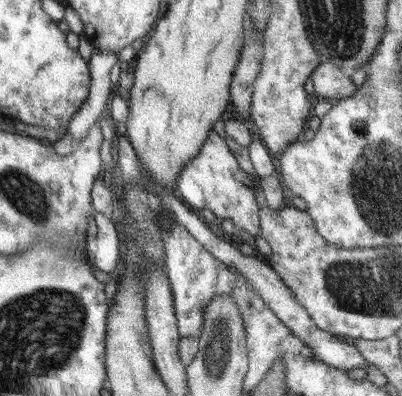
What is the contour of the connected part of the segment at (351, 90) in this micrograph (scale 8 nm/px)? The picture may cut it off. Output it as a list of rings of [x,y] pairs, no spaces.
[[[322,59],[318,67],[312,71],[310,78],[314,82],[316,94],[330,101],[350,98],[358,92],[358,86],[352,82],[350,74],[346,76],[344,70],[328,59]]]

